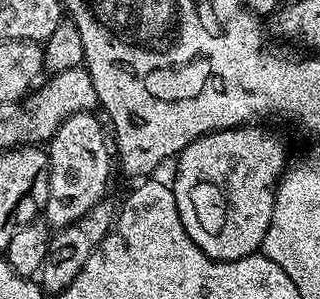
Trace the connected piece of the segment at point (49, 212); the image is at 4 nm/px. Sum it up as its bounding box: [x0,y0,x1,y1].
[44,112,112,230]

